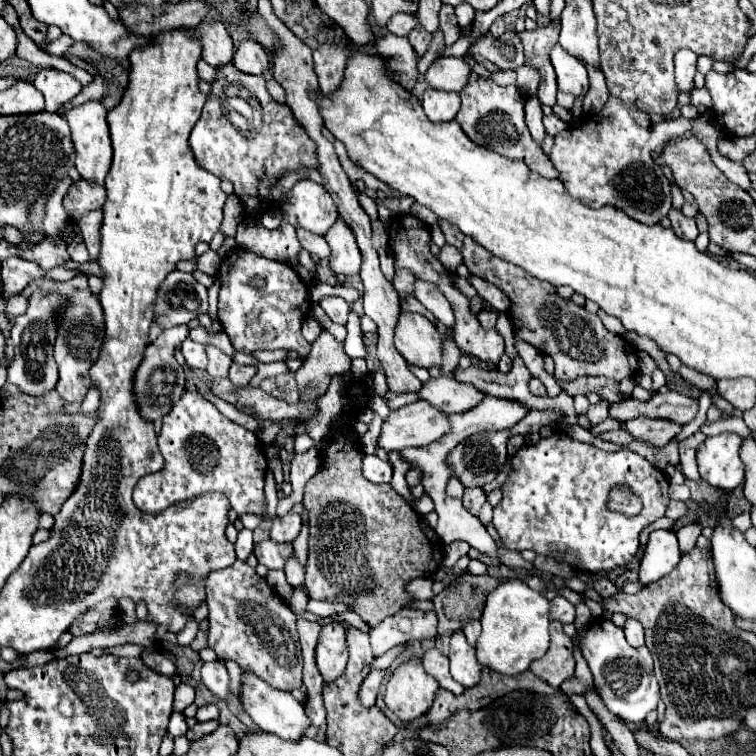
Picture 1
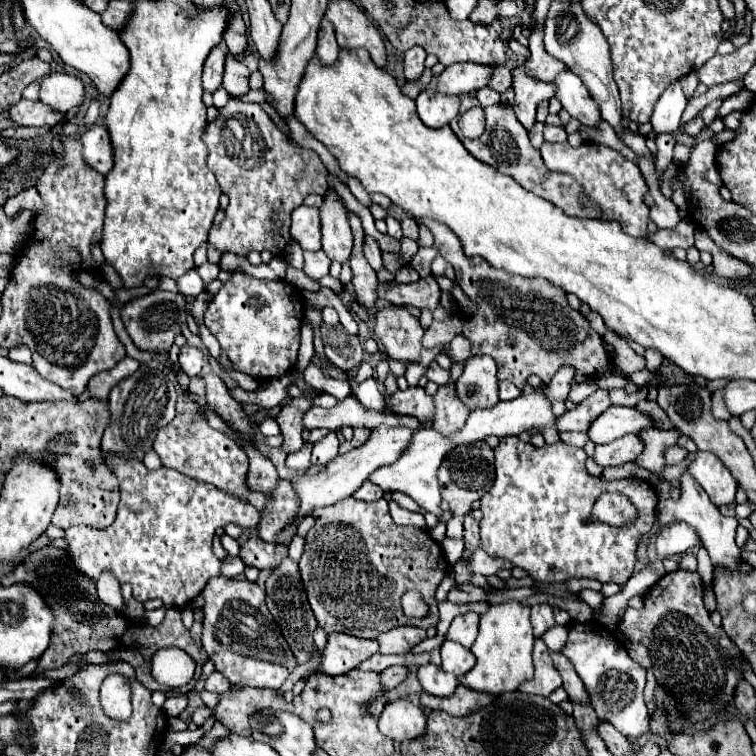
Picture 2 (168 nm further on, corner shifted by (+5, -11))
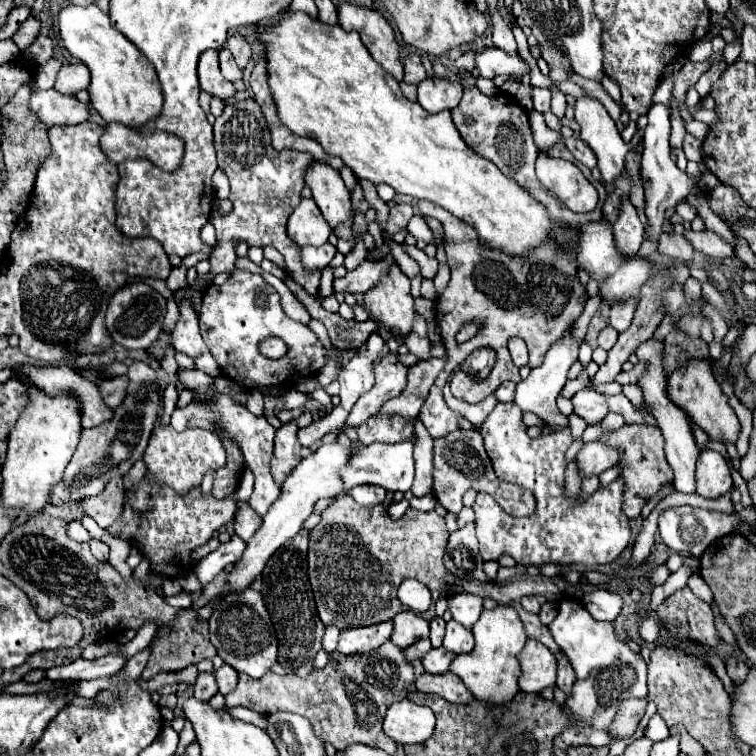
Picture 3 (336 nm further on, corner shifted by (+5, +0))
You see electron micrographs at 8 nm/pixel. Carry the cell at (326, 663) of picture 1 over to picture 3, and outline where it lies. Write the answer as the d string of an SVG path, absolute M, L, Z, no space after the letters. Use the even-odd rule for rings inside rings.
M381 622L375 626L367 628L351 628L351 630L341 630L339 634L339 646L337 652L341 654L363 654L379 648L385 644L391 636L393 622Z

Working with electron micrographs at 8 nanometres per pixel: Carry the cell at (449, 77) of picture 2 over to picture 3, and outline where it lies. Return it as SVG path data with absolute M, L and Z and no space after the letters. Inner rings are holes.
M483 48L475 52L475 68L483 78L495 80L497 76L523 74L527 70L527 62L519 54L507 54L499 48Z

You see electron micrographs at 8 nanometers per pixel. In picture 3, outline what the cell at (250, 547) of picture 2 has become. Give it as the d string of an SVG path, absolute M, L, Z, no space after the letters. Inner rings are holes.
M241 504L239 510L237 510L237 516L235 516L235 534L241 538L241 540L251 540L253 534L257 532L259 524L261 524L261 516L257 512L253 512L253 508L249 504Z

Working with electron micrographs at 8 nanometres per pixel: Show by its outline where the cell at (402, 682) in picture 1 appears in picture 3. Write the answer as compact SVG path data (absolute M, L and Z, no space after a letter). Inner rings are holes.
M409 698L393 702L387 710L387 716L383 720L383 732L393 738L397 744L421 744L425 742L435 730L435 716L427 706L419 706L411 702Z

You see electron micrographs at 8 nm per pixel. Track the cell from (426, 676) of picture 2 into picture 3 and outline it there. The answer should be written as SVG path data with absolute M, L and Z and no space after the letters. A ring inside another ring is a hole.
M431 648L425 656L423 656L423 666L425 666L425 672L429 674L445 674L449 672L449 666L453 662L455 654L451 652L443 652L443 648Z

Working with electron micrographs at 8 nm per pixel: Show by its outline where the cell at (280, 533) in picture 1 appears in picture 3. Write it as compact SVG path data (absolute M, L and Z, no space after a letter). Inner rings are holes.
M217 394L217 398L207 400L207 402L197 402L193 400L191 404L187 404L185 408L175 408L173 416L171 416L171 426L175 430L185 430L185 428L205 428L209 432L215 432L223 438L229 438L233 442L239 444L243 456L245 456L245 464L251 468L251 472L255 474L255 490L251 494L249 506L259 514L265 516L267 508L277 500L277 496L281 494L281 486L273 480L271 474L271 458L273 458L273 438L275 438L275 428L267 422L265 416L255 416L249 412L247 406L235 402L231 396L227 394Z

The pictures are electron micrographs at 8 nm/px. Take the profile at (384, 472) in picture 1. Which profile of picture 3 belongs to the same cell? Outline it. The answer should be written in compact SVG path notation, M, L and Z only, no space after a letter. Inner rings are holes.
M361 484L357 488L351 488L349 496L353 496L359 504L369 506L369 504L377 504L385 500L385 488L377 488L373 484Z

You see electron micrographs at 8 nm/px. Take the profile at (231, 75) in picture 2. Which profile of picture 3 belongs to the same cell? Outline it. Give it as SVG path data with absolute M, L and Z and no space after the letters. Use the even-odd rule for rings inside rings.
M221 48L219 50L219 62L221 62L221 72L227 80L235 82L235 80L241 80L243 78L243 70L237 68L237 62L233 60L231 52L227 48Z

